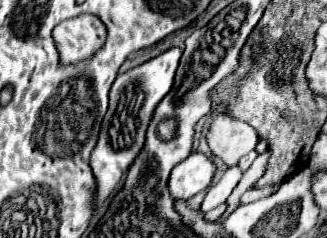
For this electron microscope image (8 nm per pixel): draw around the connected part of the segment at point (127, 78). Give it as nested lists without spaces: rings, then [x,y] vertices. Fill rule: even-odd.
[[[170,47],[162,55],[150,59],[126,73],[120,73],[116,77],[116,81],[110,89],[110,107],[102,121],[98,143],[90,157],[90,167],[92,167],[94,179],[96,179],[96,189],[92,193],[94,211],[100,209],[104,199],[116,189],[118,181],[128,173],[130,165],[140,155],[140,151],[144,147],[148,123],[150,123],[152,113],[158,107],[158,103],[164,99],[164,95],[172,87],[180,55],[182,55],[182,51],[178,47]]]

